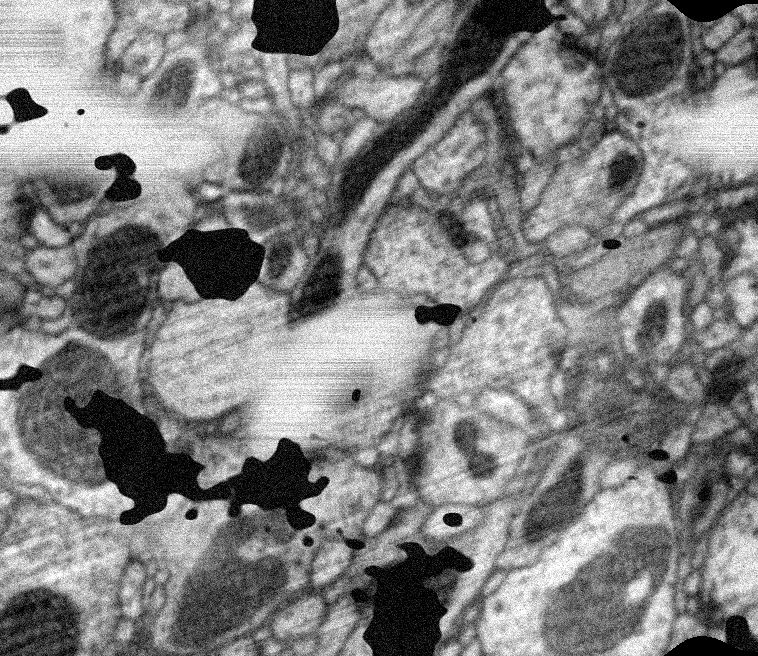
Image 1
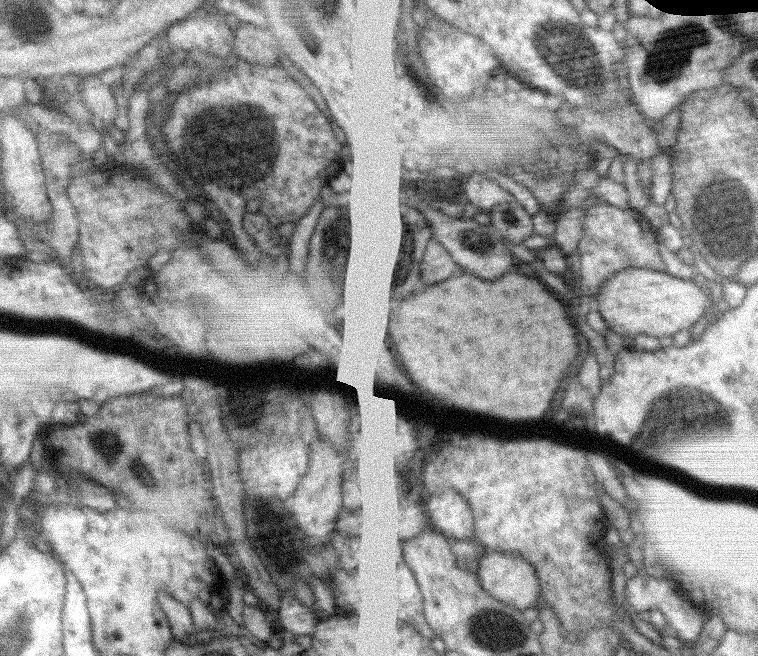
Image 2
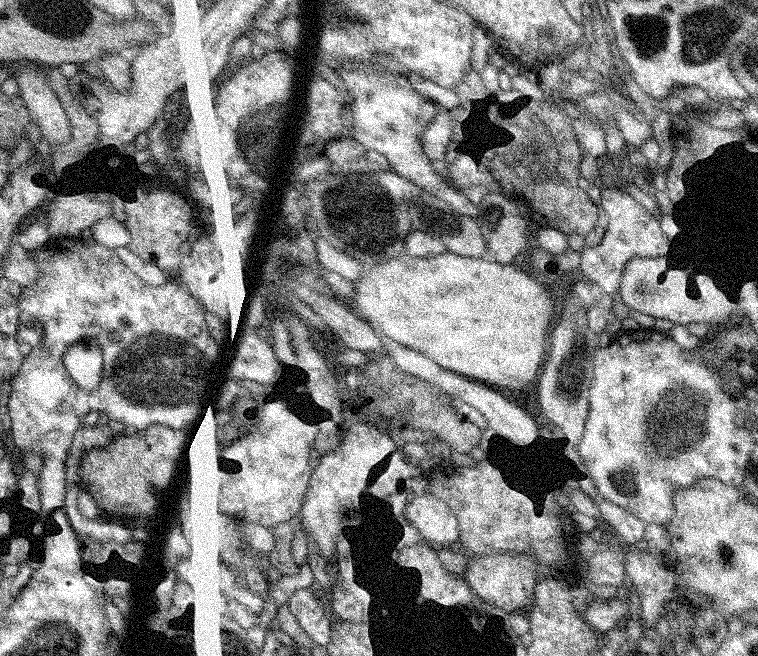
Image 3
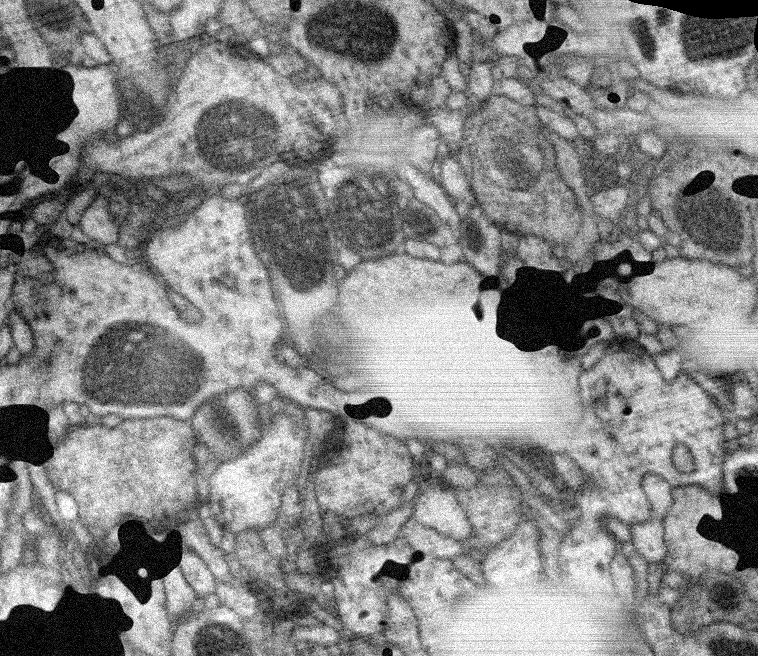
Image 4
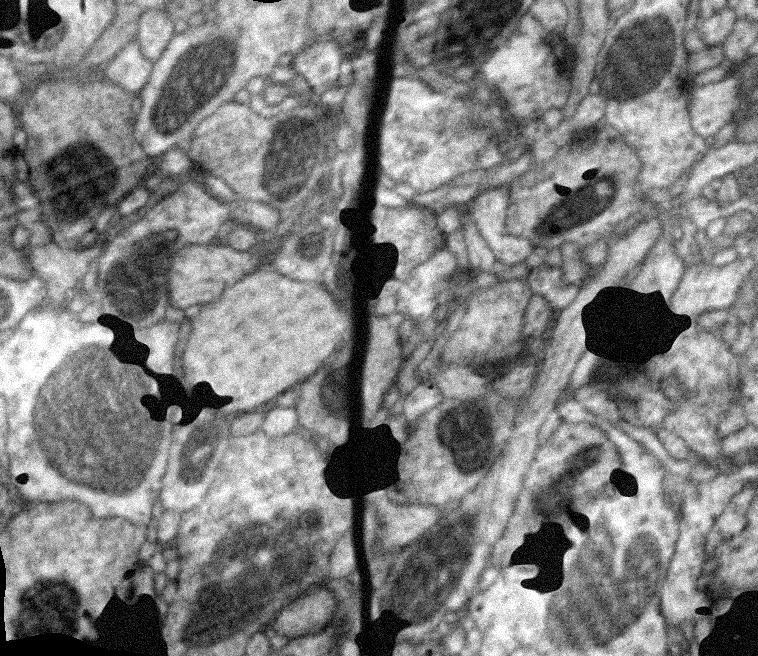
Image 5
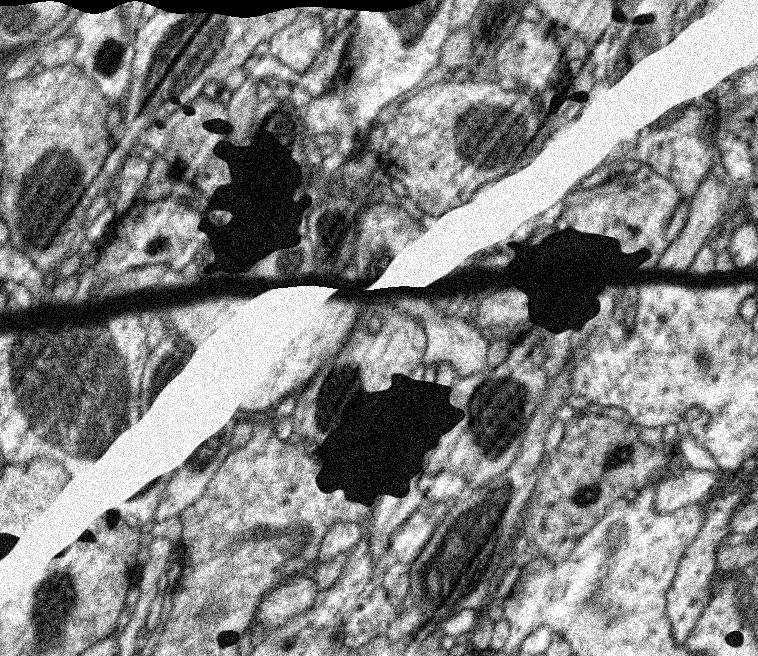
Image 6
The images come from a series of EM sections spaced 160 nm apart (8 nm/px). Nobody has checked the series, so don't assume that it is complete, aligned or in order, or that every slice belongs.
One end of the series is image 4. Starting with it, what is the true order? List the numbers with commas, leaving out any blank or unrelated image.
4, 3, 2, 6, 5, 1

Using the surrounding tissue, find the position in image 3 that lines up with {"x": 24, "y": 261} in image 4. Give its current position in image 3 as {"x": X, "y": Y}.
{"x": 36, "y": 270}

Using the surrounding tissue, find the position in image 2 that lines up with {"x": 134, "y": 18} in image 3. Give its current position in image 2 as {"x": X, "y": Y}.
{"x": 98, "y": 29}

